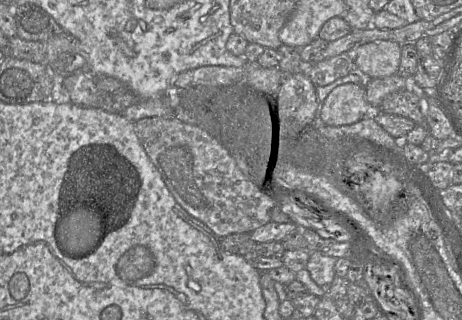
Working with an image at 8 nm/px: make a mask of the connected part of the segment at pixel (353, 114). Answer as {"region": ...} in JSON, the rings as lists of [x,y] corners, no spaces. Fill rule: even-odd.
{"region":[[[345,83],[335,87],[319,107],[317,121],[329,126],[353,124],[371,113],[362,84]]]}

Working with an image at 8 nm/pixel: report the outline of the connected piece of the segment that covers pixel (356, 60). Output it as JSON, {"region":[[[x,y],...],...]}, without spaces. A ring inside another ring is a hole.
{"region":[[[377,40],[362,44],[350,53],[355,70],[365,78],[381,78],[398,73],[402,46],[394,41]]]}

